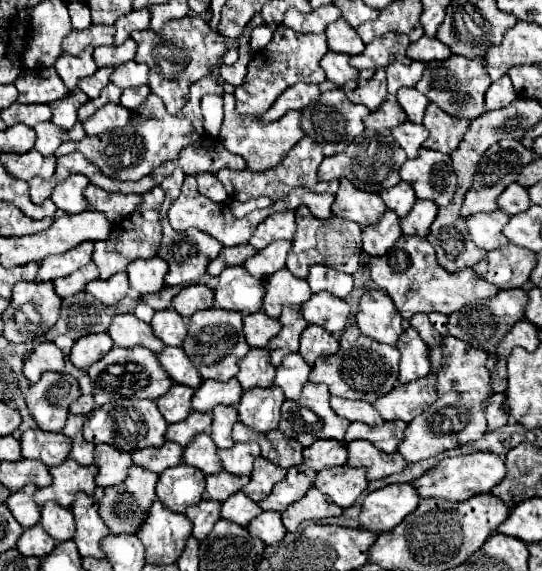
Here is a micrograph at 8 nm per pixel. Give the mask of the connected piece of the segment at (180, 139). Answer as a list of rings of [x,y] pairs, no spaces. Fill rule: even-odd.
[[[206,75],[198,83],[190,85],[190,99],[176,115],[170,115],[164,109],[162,99],[158,99],[154,93],[150,93],[148,99],[138,107],[138,113],[132,113],[132,121],[130,121],[132,125],[128,125],[126,129],[104,133],[102,137],[86,135],[82,141],[66,141],[58,147],[56,157],[72,153],[72,151],[80,151],[104,175],[138,181],[144,175],[148,175],[150,171],[154,171],[158,165],[168,163],[168,161],[176,161],[182,147],[192,145],[192,143],[202,139],[204,119],[202,119],[202,111],[200,111],[200,99],[206,93],[222,93],[222,87],[214,81],[212,75]]]

